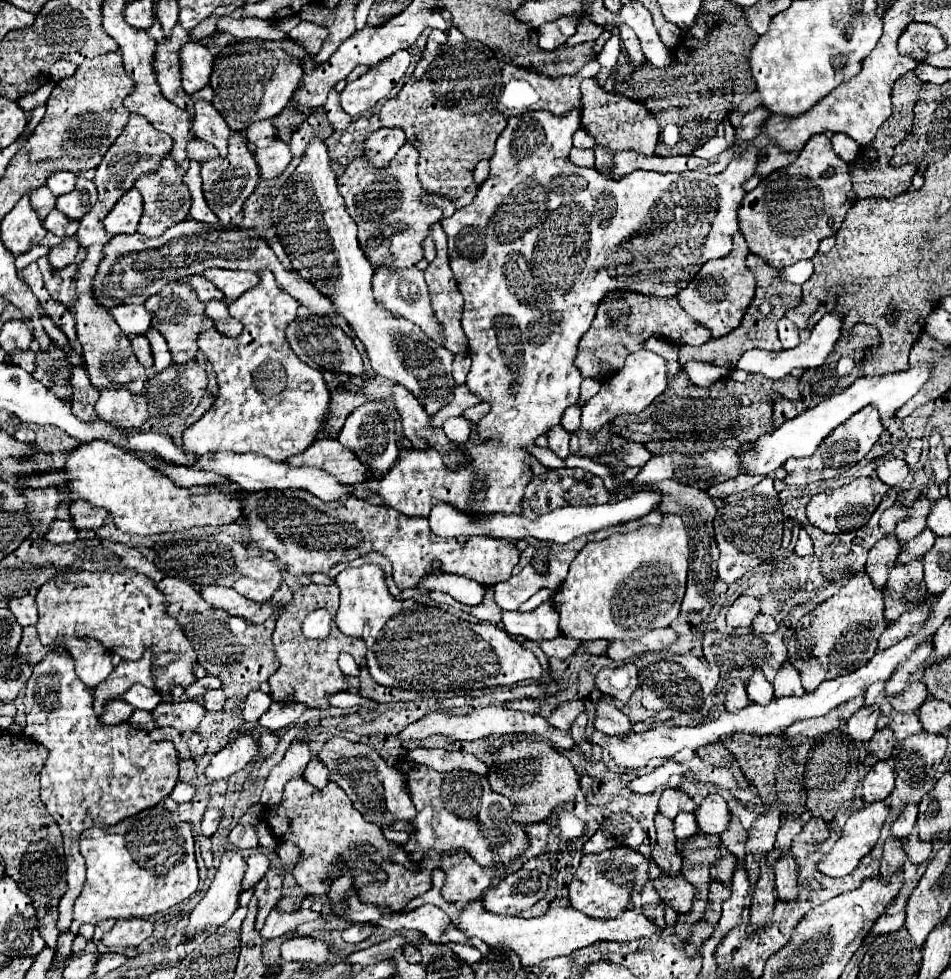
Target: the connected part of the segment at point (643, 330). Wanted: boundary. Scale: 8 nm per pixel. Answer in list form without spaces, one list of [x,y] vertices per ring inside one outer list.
[[[615,291],[609,293],[591,323],[591,329],[581,337],[579,351],[575,359],[575,367],[581,371],[583,377],[593,377],[601,383],[609,381],[613,375],[621,371],[621,365],[625,363],[625,357],[629,353],[635,353],[643,349],[645,341],[649,337],[667,339],[673,345],[703,345],[711,339],[709,329],[703,325],[697,325],[685,309],[679,305],[677,299],[657,299],[657,297],[645,297],[639,293],[625,293]]]

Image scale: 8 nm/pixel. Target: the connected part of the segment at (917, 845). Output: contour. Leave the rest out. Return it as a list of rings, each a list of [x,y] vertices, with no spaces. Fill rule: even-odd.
[[[913,829],[913,833],[909,833],[909,837],[903,839],[903,849],[909,857],[911,863],[923,863],[927,861],[929,853],[931,853],[931,843],[929,841],[921,841],[917,835],[917,829]]]

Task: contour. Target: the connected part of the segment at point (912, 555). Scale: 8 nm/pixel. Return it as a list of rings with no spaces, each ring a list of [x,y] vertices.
[[[925,529],[925,531],[921,531],[917,537],[913,537],[911,541],[907,541],[901,547],[901,553],[899,553],[897,561],[905,565],[905,563],[909,563],[913,559],[919,559],[933,547],[933,543],[935,543],[935,533],[931,529]]]

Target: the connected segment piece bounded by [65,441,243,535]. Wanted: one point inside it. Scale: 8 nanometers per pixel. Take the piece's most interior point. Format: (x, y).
(142, 500)

